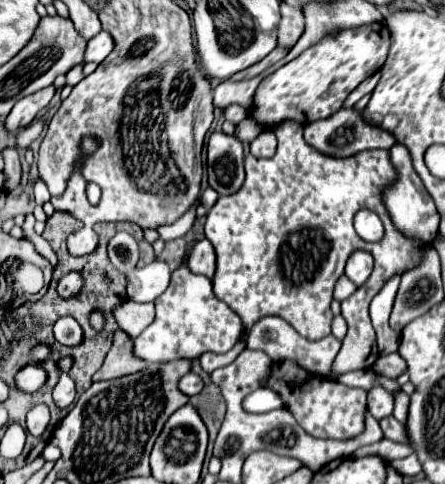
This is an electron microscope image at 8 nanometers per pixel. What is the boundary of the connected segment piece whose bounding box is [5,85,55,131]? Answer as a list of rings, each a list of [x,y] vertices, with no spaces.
[[[51,85],[51,87],[45,87],[45,89],[37,91],[37,93],[31,93],[31,95],[23,97],[21,101],[17,101],[13,111],[7,117],[5,127],[9,131],[17,131],[19,127],[27,127],[37,117],[37,111],[43,111],[49,105],[53,95],[55,95],[55,87]]]

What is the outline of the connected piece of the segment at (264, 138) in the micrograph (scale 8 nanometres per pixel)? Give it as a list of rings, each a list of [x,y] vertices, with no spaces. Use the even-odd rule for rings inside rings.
[[[261,133],[255,141],[251,141],[251,153],[255,157],[273,157],[275,137],[273,133]]]

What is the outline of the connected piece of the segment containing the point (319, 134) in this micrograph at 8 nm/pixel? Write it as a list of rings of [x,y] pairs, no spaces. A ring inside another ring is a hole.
[[[375,73],[375,75],[371,75],[365,83],[361,83],[361,85],[347,97],[347,101],[345,101],[345,105],[343,105],[343,107],[347,107],[347,109],[337,111],[333,117],[327,117],[325,121],[315,121],[315,123],[305,125],[303,132],[305,141],[307,141],[311,147],[315,147],[317,151],[321,151],[321,153],[325,153],[325,155],[331,155],[331,157],[351,157],[351,155],[355,155],[355,153],[359,153],[359,151],[365,151],[365,149],[391,149],[391,145],[397,143],[395,137],[393,137],[393,133],[389,133],[389,131],[385,131],[385,129],[381,129],[381,127],[377,127],[377,125],[367,123],[367,121],[363,119],[363,115],[351,107],[351,105],[355,105],[359,99],[363,99],[365,95],[369,95],[369,93],[377,87],[379,79],[381,79],[381,75]]]

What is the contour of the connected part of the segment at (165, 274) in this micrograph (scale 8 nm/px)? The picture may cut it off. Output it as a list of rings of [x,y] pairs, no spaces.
[[[153,261],[127,275],[127,297],[137,303],[153,303],[169,285],[171,271],[167,263]]]

